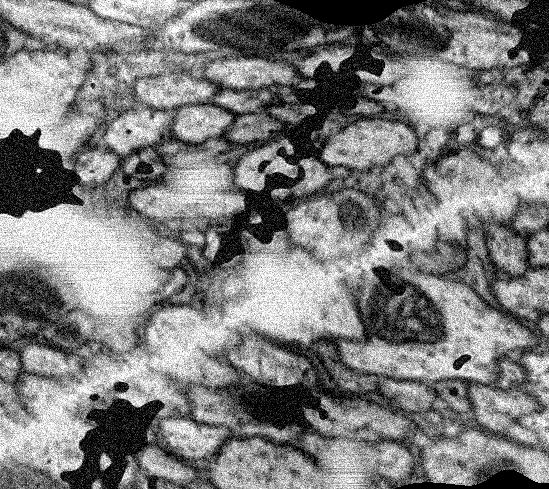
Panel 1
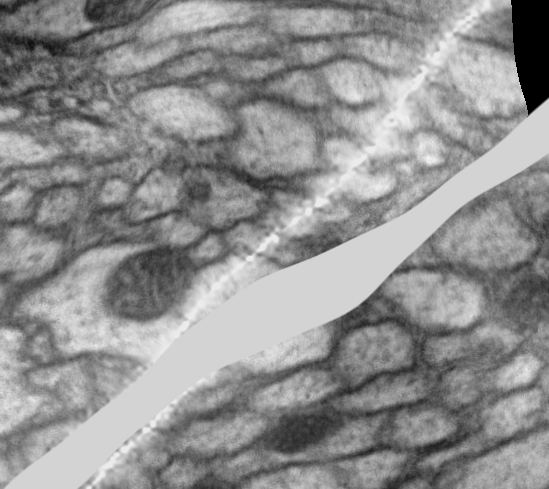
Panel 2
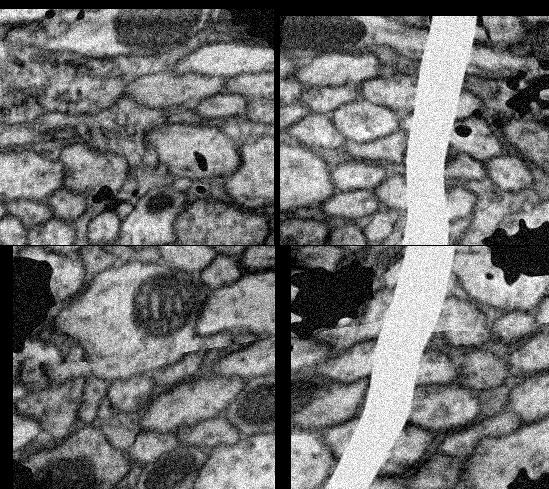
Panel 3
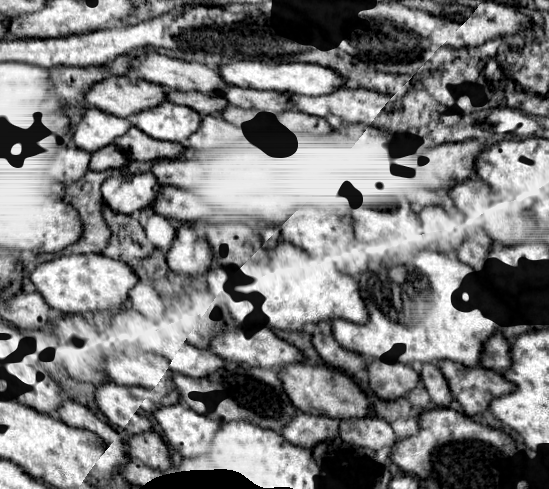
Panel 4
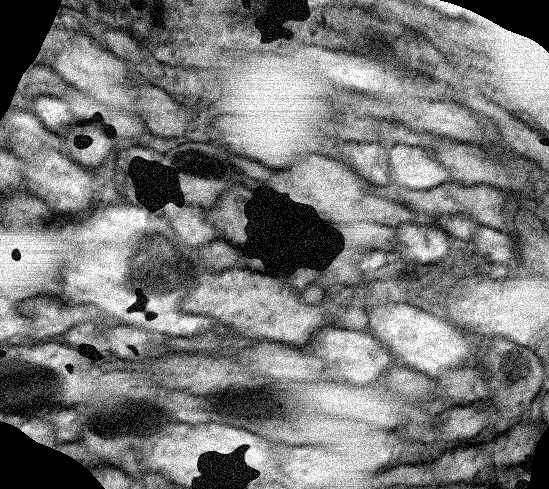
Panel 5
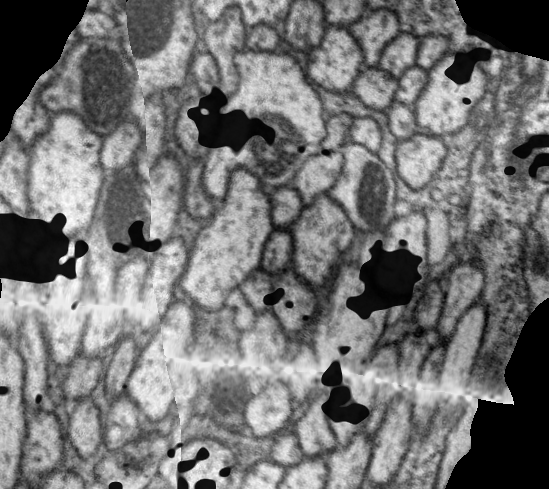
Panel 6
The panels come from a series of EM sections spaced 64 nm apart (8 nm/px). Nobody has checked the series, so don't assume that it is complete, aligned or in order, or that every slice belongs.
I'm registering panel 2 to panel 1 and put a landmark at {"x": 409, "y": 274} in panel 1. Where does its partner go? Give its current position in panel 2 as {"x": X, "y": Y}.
{"x": 138, "y": 247}

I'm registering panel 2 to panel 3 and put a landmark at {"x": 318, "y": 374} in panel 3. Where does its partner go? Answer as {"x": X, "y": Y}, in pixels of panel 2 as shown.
{"x": 343, "y": 403}

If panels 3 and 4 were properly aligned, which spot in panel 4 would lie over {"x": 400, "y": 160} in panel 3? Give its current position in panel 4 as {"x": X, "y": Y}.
{"x": 142, "y": 161}

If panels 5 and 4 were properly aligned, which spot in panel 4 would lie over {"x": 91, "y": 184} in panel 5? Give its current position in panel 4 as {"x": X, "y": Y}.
{"x": 483, "y": 254}

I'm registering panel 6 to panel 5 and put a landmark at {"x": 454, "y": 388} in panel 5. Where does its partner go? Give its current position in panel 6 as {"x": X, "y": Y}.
{"x": 117, "y": 405}

